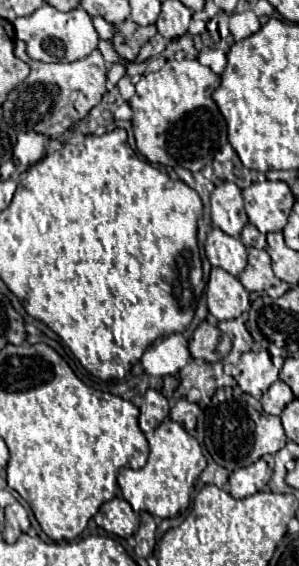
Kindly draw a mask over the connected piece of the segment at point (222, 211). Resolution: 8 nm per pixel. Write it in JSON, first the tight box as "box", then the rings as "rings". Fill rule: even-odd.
{"box":[210,182,248,238],"rings":[[[222,182],[210,196],[212,202],[212,222],[226,234],[234,238],[240,236],[248,216],[244,212],[242,190],[234,182]]]}

